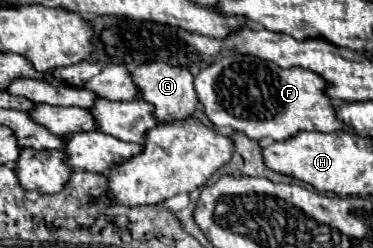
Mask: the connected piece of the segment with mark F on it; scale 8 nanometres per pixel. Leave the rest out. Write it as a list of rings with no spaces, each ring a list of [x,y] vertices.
[[[225,57],[195,77],[195,91],[215,127],[233,127],[251,139],[285,141],[301,131],[333,133],[347,129],[337,119],[335,105],[327,95],[327,81],[307,69],[283,69],[255,57]]]

